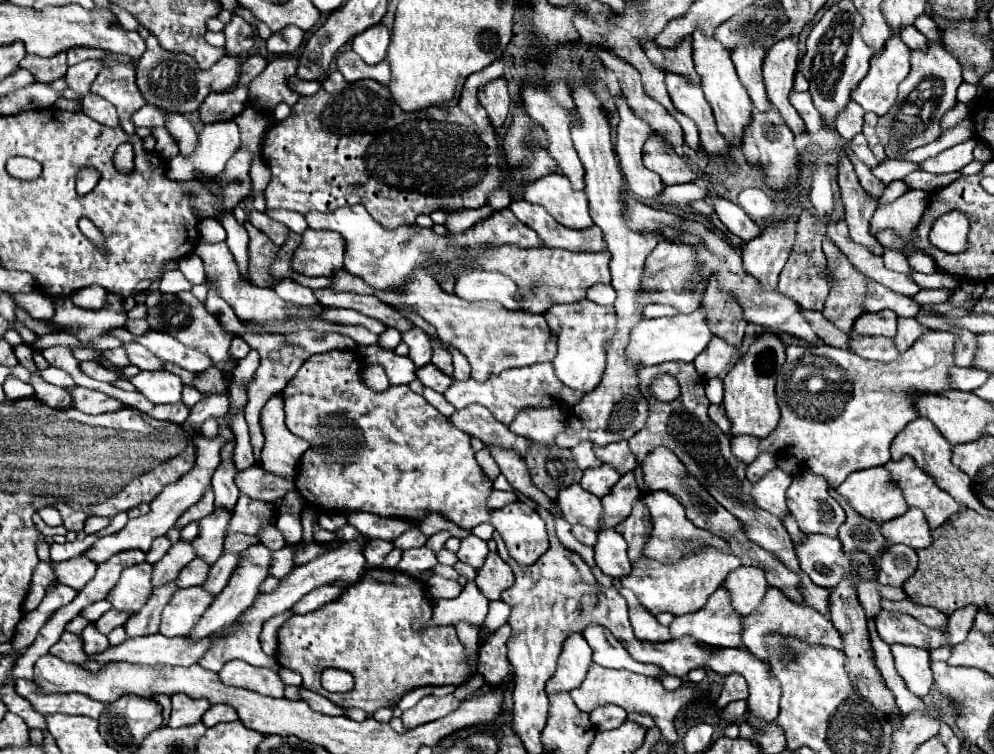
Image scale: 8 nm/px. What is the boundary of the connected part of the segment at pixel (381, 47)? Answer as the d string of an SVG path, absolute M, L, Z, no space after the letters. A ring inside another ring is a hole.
M373 25L359 33L353 41L351 47L353 51L369 65L375 65L387 57L387 45L389 45L391 33L385 25Z

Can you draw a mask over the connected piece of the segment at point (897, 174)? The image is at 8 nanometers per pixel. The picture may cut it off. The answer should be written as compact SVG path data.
M887 159L887 161L883 161L877 169L873 169L873 175L875 175L877 179L881 179L885 185L889 185L891 181L903 179L903 177L907 177L909 173L919 171L919 169L921 169L919 163L913 163L913 161L891 161L891 159Z

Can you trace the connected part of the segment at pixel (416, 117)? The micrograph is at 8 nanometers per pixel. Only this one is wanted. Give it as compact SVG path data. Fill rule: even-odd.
M497 61L491 63L489 67L481 69L479 73L475 73L473 77L467 79L465 87L463 87L463 93L461 93L461 99L455 107L427 107L427 109L421 109L421 111L403 111L395 101L393 97L389 95L389 89L373 79L361 79L361 81L355 81L355 83L347 83L343 79L343 75L339 71L333 71L329 73L323 81L321 81L321 87L315 95L311 97L301 97L293 109L291 109L291 115L273 125L267 135L265 135L265 141L263 141L263 147L261 147L261 155L263 155L263 161L265 165L271 169L271 181L265 189L265 199L267 199L267 207L285 207L285 209L291 209L291 211L299 211L299 213L307 213L307 211L323 211L323 213L329 213L329 211L335 211L339 207L345 207L345 205L355 205L355 203L361 203L367 207L367 211L383 225L383 227L401 227L401 225L413 225L415 223L415 217L425 213L433 213L433 211L455 211L455 209L463 209L463 207L481 207L485 205L485 197L489 191L493 191L495 187L499 187L501 179L503 179L503 171L501 171L501 149L499 149L499 143L497 143L497 137L495 137L495 129L491 127L489 123L489 117L485 113L485 109L481 107L479 99L477 99L477 91L483 83L489 83L497 77L503 75L503 69L497 69Z

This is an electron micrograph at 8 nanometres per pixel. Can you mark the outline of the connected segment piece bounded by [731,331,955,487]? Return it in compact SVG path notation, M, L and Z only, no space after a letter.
M929 331L911 349L901 353L899 361L889 363L867 361L851 353L849 349L835 349L829 345L815 347L789 345L787 361L777 377L777 381L785 383L777 387L777 405L781 411L781 421L777 429L765 439L757 439L753 435L731 437L731 451L743 463L753 463L753 459L761 453L779 453L783 449L785 453L797 457L803 463L803 467L809 469L811 473L823 475L829 487L839 487L849 473L885 465L891 459L889 445L893 437L909 421L917 419L911 391L949 389L949 369L953 367L953 343L955 343L953 333Z

